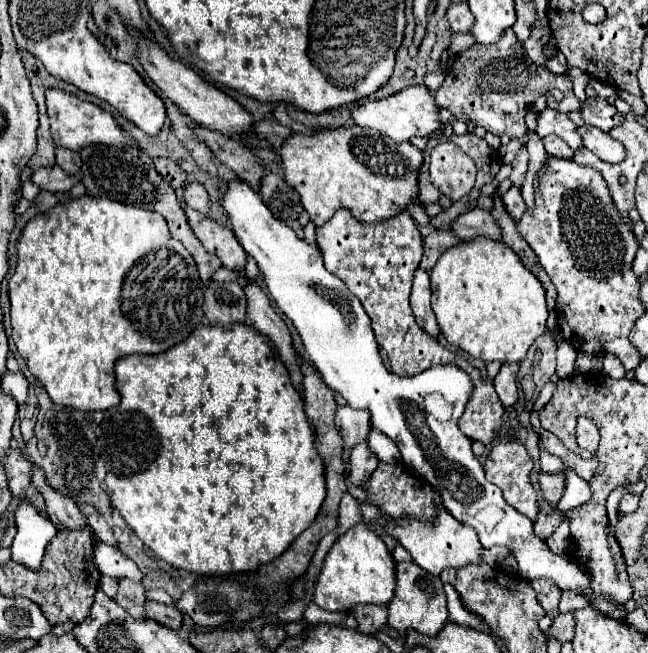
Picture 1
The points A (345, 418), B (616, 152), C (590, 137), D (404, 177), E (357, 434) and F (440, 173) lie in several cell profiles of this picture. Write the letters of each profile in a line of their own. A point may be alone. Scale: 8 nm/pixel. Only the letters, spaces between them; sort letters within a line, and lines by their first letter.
A E
B C
D
F

